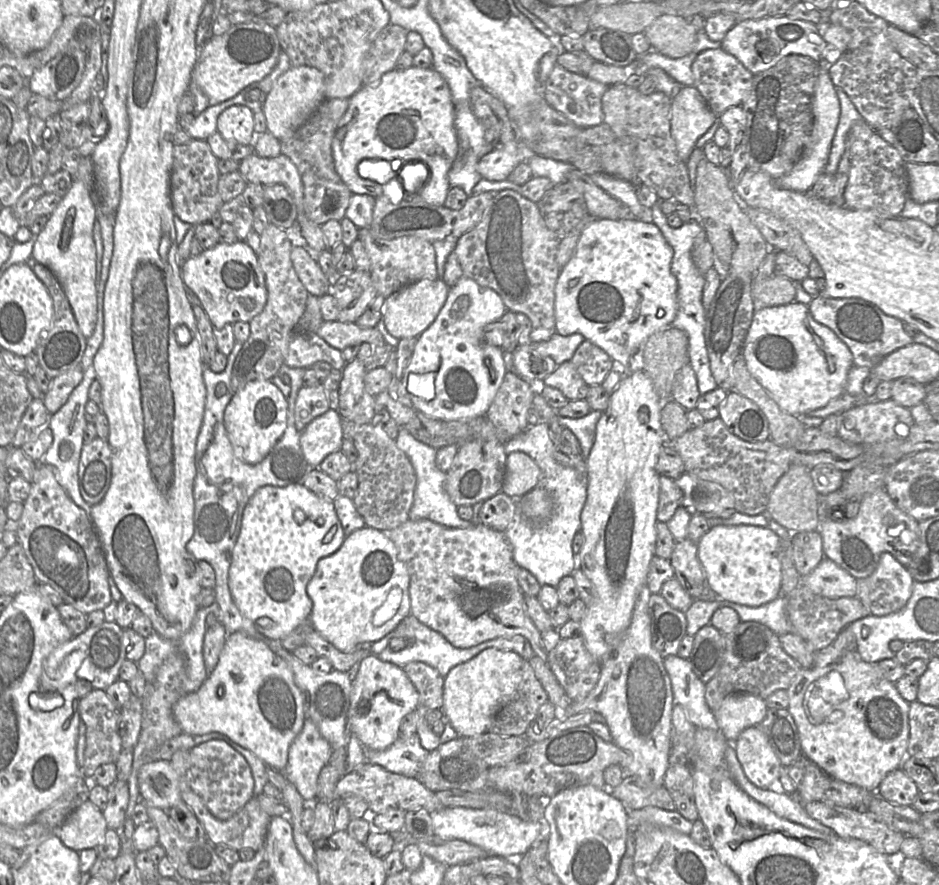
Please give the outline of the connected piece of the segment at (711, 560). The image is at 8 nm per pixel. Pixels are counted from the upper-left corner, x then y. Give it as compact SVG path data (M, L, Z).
M718 525L697 543L707 586L719 598L750 607L767 604L781 595L781 538L767 527Z

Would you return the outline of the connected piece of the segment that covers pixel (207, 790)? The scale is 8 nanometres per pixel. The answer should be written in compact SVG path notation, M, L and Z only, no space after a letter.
M209 740L190 749L186 776L191 789L220 820L231 818L254 796L254 779L247 760L222 740Z

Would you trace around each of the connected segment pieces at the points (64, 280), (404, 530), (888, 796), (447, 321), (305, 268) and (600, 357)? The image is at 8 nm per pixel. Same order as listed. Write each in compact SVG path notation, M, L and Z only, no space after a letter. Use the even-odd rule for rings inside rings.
M73 179L71 188L37 236L32 252L32 259L49 268L62 285L78 327L86 339L92 335L97 319L95 221L95 194L90 194L81 181Z
M427 519L407 520L397 528L383 533L396 546L398 559L409 573L411 615L422 624L461 649L495 638L521 635L530 643L535 655L547 663L549 652L544 647L541 632L525 611L524 593L517 579L517 564L504 533L482 523L474 523L469 528L449 528Z
M899 767L883 779L876 795L893 804L907 806L914 803L918 794L916 783Z
M460 279L450 287L447 299L433 323L418 337L401 382L405 395L416 411L440 420L464 420L484 416L492 403L505 374L504 352L486 341L486 326L505 314L507 308L497 292L472 279Z
M293 246L290 257L299 280L309 294L317 297L326 295L331 281L308 251L301 246Z
M588 340L578 346L570 362L589 386L600 385L613 366L611 356Z

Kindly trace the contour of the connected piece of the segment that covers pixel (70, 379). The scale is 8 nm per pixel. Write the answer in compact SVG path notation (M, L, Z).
M76 365L51 379L50 388L43 397L50 415L64 405L70 393L81 382L82 377L82 368L80 365Z

